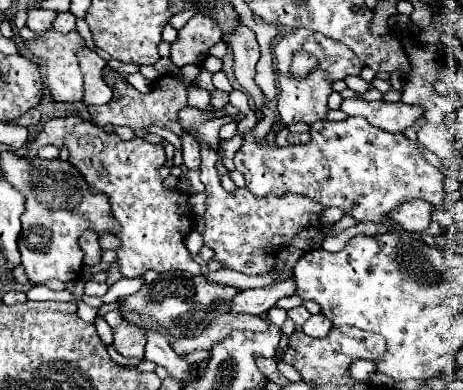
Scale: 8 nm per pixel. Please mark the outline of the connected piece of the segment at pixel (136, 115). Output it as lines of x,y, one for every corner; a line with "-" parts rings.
106,69
102,73
102,79
108,87
116,89
118,91
118,99
112,99
110,103
106,105
90,105
88,107
88,113
90,113
90,119
96,121
96,125
100,127
106,127
106,125
126,125
130,129
148,129
148,127
166,127
170,129
174,135
182,137
184,135
184,129
180,127
178,123
178,113
180,109
186,109
188,103
186,103
186,97
188,97
188,91
186,91
186,85
182,79
178,77
172,77
172,75
164,75
160,77
154,85
152,85
152,91
150,93
140,93
138,89
134,89
132,85
128,85
124,79
120,79
112,69

